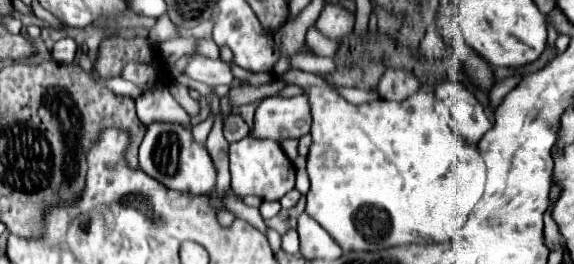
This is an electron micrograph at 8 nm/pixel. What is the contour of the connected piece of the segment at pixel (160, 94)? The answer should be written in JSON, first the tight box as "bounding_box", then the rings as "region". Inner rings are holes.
{"bounding_box":[136,86,190,128],"region":[[[156,86],[136,98],[136,112],[144,124],[166,122],[190,128],[190,116],[180,108],[180,104],[172,98],[168,88]]]}

